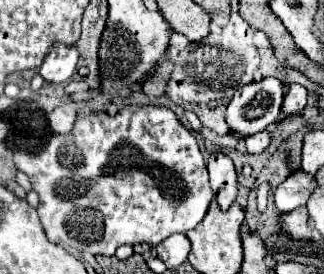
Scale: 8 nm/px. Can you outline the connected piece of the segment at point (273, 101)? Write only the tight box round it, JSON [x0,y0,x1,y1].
[225,78,283,138]

